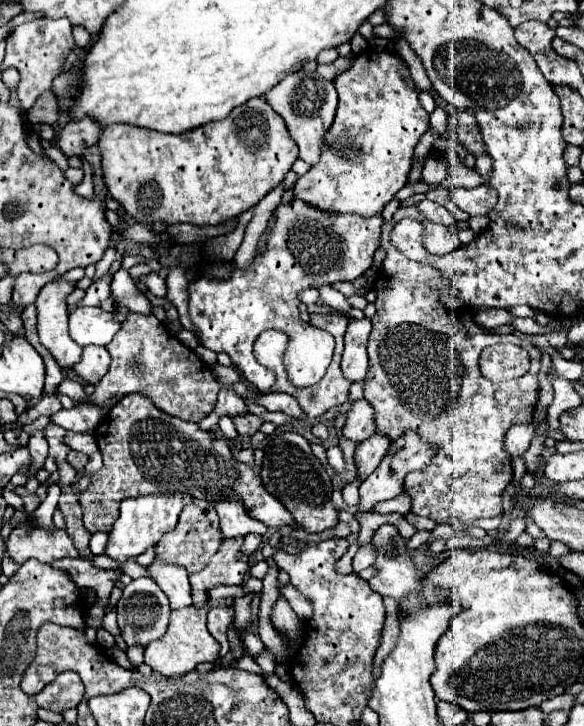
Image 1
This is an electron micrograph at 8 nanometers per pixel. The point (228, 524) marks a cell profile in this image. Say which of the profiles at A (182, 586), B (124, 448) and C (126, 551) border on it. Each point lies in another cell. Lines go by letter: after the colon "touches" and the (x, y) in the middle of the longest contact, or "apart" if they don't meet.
A: apart
B: touches (245, 509)
C: apart

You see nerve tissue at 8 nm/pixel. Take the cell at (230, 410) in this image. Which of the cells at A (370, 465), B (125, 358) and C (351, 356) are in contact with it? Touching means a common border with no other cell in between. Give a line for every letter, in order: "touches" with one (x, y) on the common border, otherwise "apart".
A: apart
B: touches (226, 388)
C: apart

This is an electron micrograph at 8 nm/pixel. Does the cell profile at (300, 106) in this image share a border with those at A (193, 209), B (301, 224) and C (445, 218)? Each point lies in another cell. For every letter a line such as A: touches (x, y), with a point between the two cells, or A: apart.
A: touches (284, 122)
B: apart
C: apart

